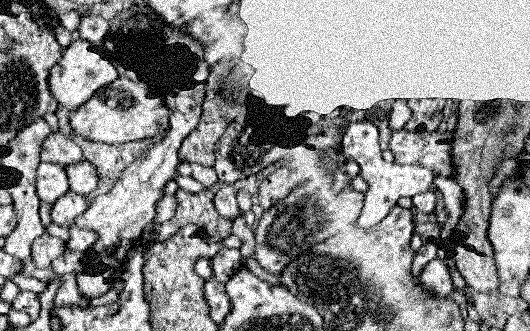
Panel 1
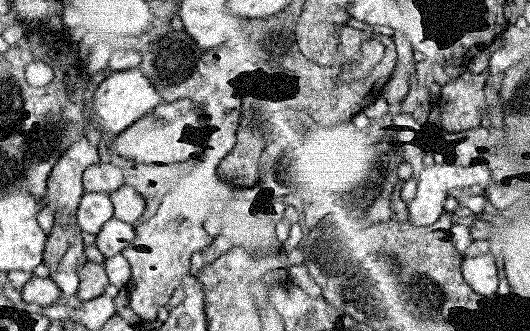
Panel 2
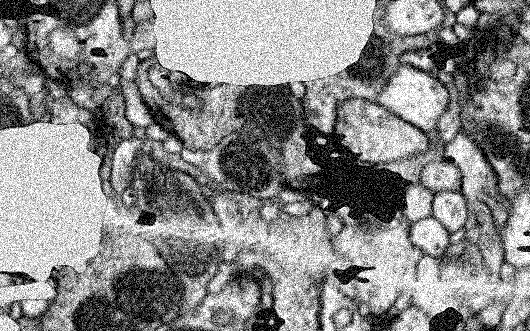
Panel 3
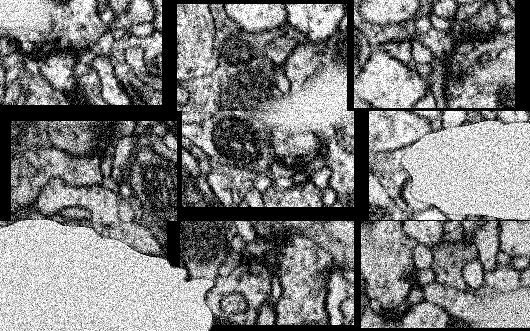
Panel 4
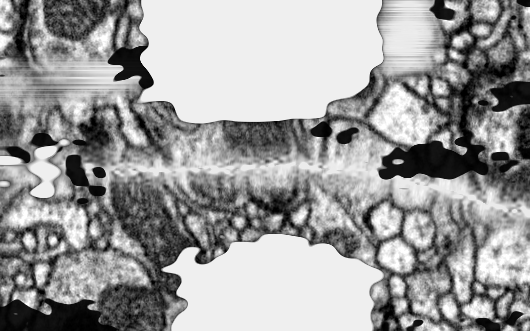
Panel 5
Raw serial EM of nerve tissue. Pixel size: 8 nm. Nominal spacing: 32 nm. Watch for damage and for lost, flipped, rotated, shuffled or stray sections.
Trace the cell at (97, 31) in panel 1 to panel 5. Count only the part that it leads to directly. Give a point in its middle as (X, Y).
(420, 83)

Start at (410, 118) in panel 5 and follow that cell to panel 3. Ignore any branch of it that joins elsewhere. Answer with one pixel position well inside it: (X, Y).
(417, 98)

